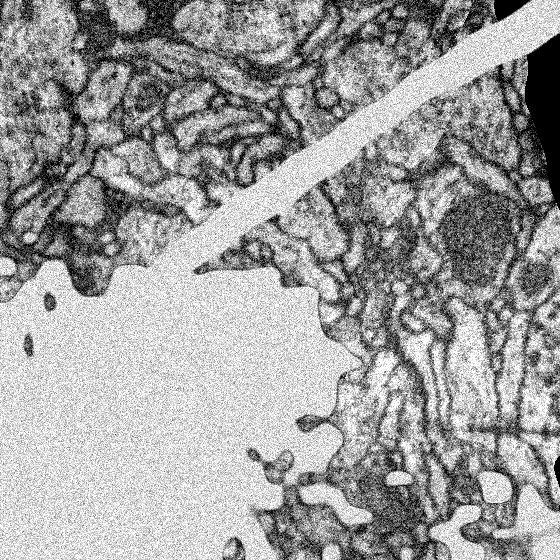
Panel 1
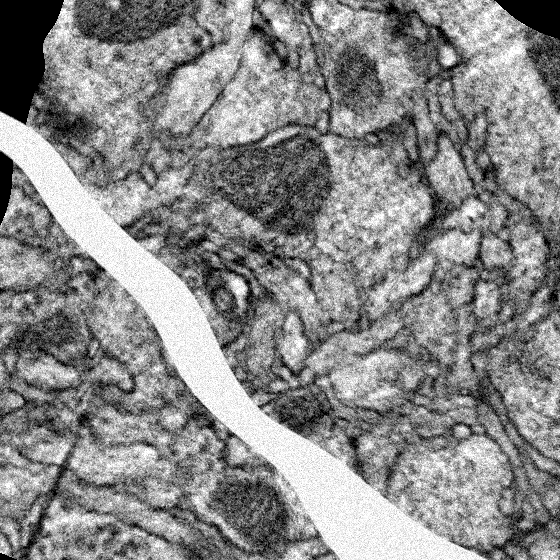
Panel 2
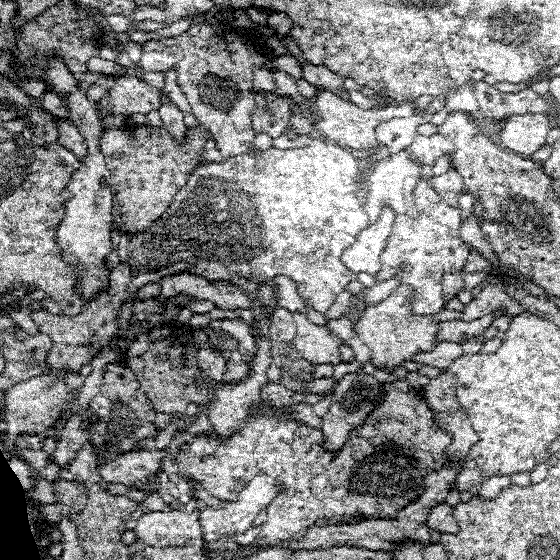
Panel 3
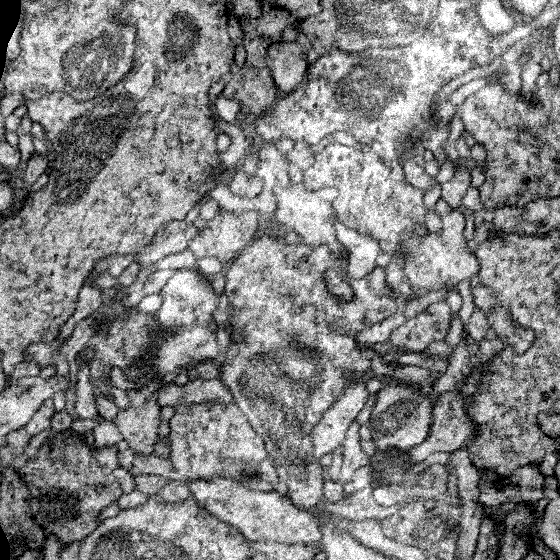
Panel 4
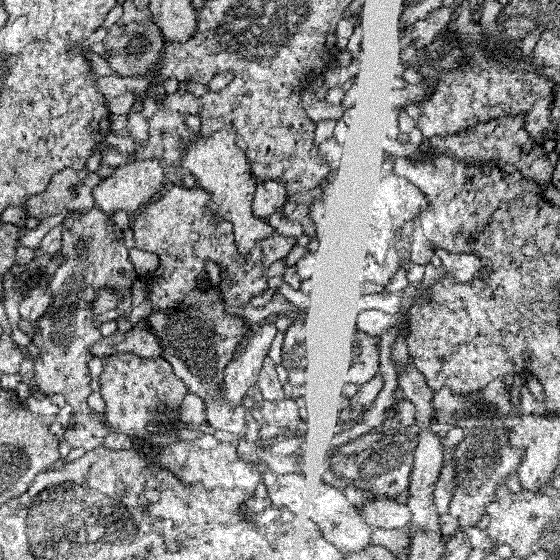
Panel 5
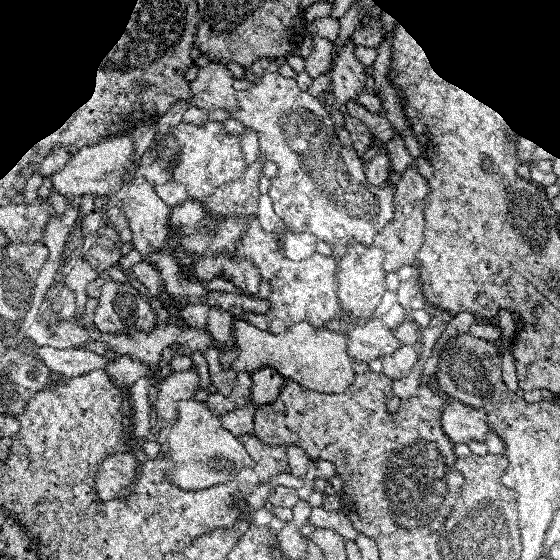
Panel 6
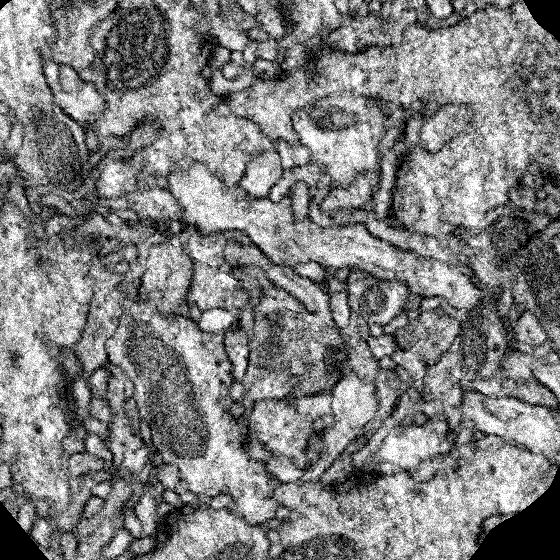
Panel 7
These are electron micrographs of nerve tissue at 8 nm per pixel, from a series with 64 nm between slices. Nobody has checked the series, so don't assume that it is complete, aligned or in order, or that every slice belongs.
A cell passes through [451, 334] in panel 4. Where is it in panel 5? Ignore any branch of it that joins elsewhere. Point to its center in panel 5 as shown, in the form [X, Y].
[400, 281]

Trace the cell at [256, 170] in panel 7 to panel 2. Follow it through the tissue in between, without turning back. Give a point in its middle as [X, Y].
[392, 289]

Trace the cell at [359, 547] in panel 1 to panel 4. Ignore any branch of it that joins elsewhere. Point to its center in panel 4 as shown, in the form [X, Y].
[432, 526]

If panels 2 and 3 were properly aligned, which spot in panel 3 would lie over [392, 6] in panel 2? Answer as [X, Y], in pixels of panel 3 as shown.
[205, 13]

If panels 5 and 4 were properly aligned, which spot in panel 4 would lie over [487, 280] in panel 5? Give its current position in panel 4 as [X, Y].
[545, 357]

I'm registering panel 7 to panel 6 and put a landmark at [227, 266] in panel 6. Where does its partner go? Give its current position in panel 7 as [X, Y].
[290, 320]

